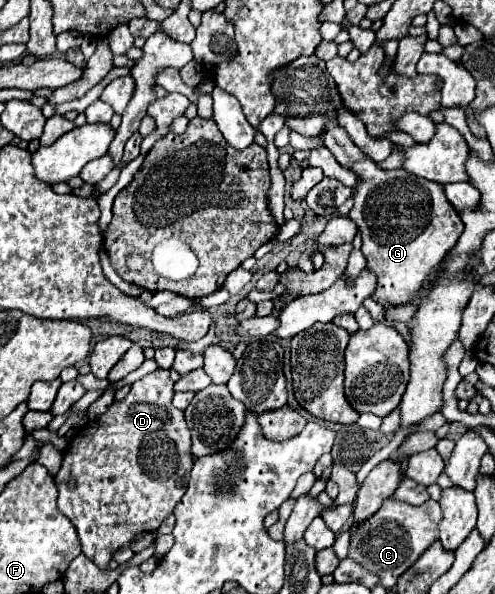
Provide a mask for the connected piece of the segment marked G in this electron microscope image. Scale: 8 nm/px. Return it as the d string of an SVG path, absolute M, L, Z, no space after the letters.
M335 122L329 124L321 138L339 164L353 168L353 172L361 176L349 218L357 224L363 236L361 252L367 258L367 268L377 274L377 290L373 292L373 298L381 304L391 302L395 306L409 302L433 268L439 266L457 244L463 232L459 212L445 198L441 184L411 176L405 170L379 170L377 164L363 156L351 142L343 126Z

